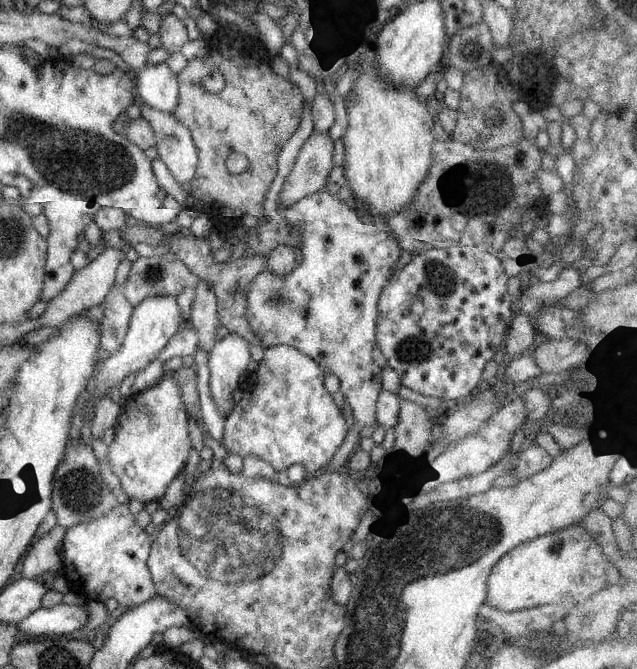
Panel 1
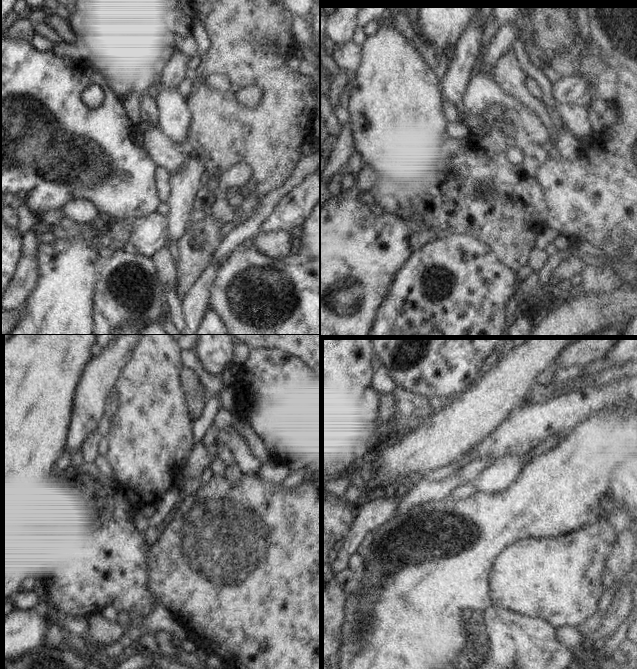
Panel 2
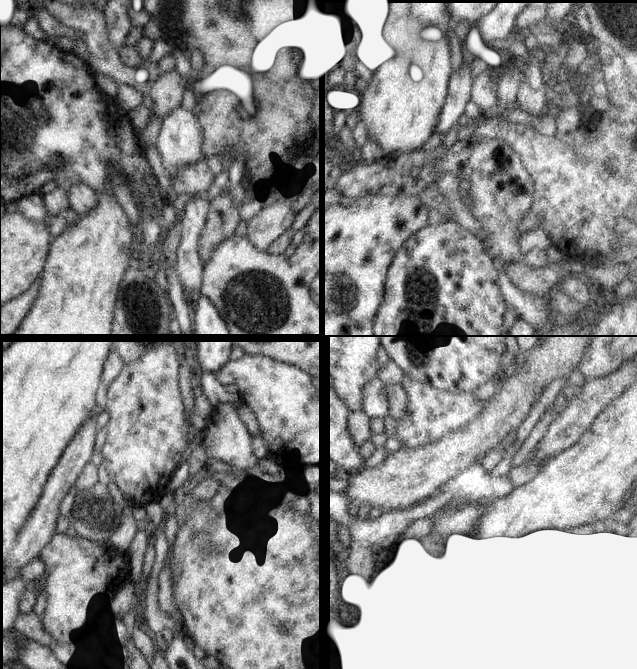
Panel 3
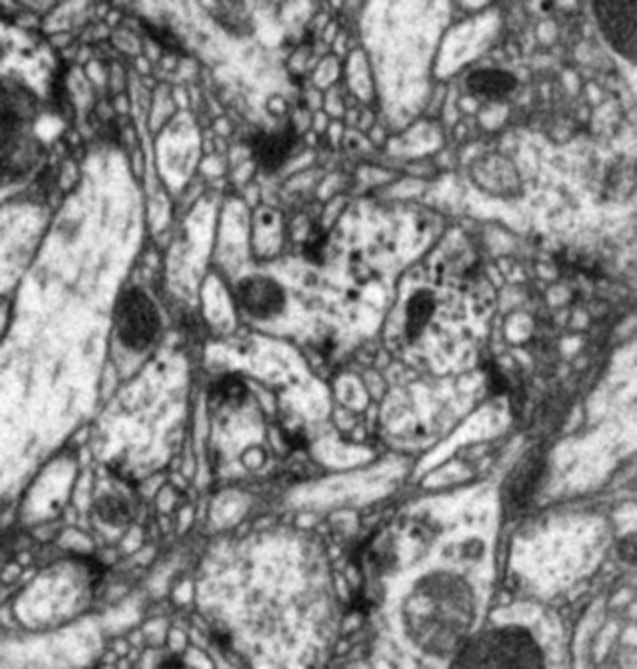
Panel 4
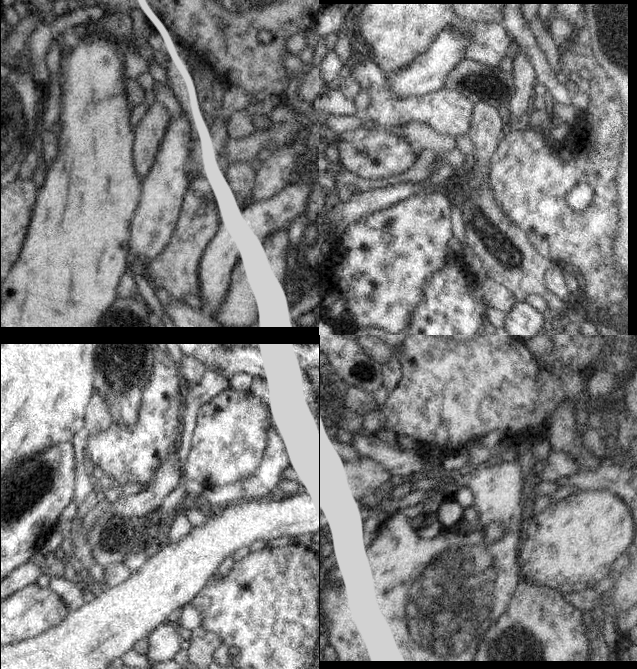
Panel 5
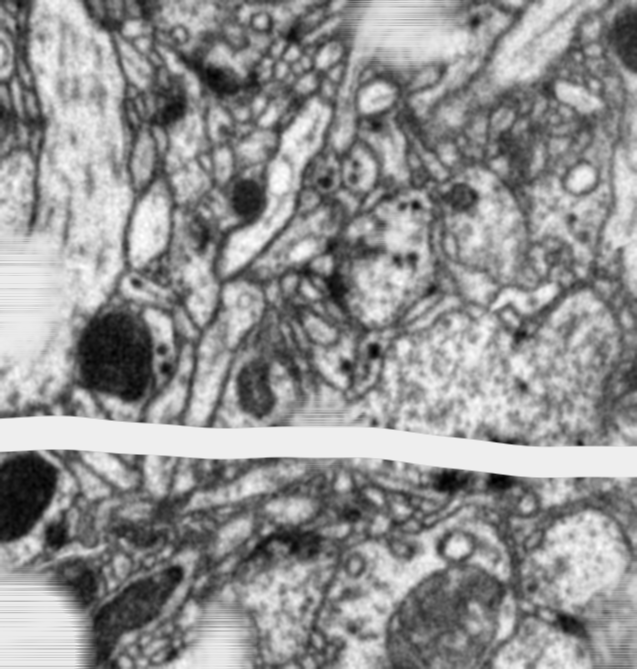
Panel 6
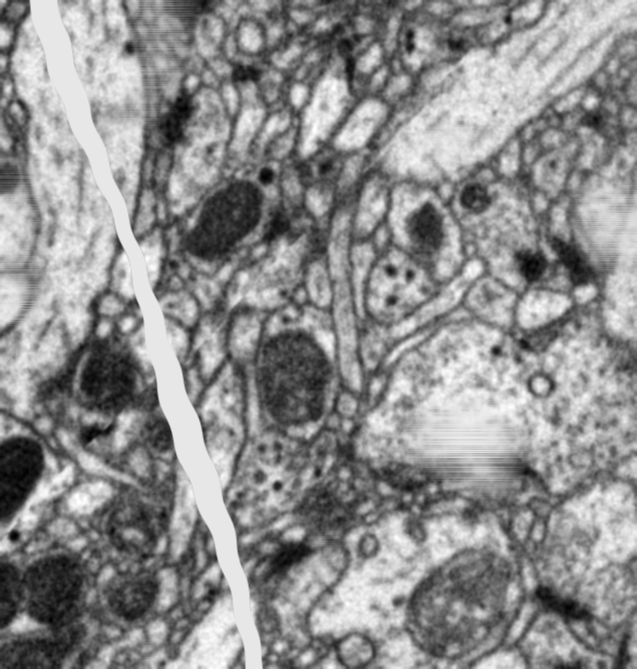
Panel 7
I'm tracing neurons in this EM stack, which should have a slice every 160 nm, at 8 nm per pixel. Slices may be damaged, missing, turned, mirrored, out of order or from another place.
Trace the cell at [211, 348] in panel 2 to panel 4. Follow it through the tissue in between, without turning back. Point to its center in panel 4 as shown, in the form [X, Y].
[217, 309]

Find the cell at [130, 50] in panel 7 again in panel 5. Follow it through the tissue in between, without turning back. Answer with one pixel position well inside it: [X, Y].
[34, 393]

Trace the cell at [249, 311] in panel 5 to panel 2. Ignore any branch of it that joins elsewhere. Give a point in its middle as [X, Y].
[289, 214]

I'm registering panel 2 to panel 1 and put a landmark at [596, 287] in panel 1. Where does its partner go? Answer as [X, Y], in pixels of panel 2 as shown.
[591, 286]

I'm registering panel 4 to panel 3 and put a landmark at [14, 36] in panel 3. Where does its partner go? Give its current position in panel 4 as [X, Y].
[19, 31]

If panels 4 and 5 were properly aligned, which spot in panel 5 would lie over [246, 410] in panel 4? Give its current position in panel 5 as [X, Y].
[234, 424]

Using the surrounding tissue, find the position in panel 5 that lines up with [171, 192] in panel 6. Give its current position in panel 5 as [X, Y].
[172, 189]

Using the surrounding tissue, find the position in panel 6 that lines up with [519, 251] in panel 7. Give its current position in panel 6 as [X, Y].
[497, 246]

